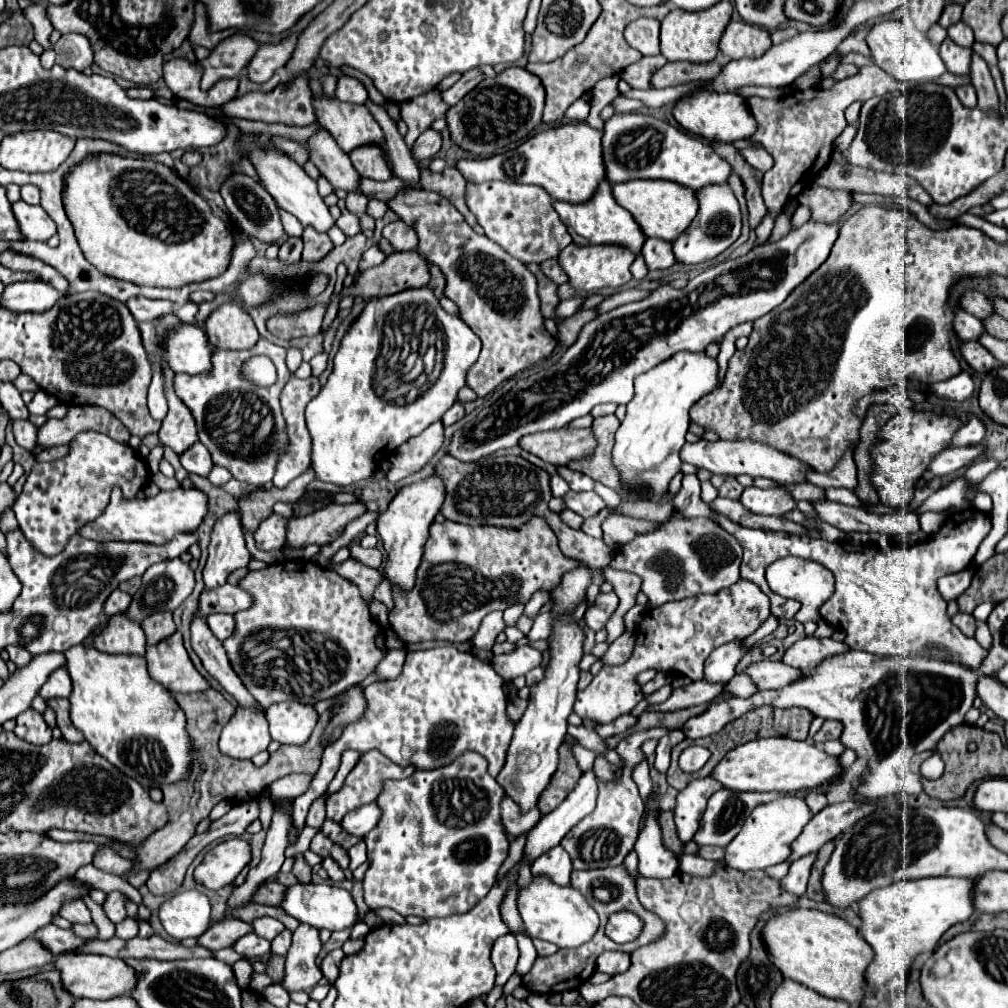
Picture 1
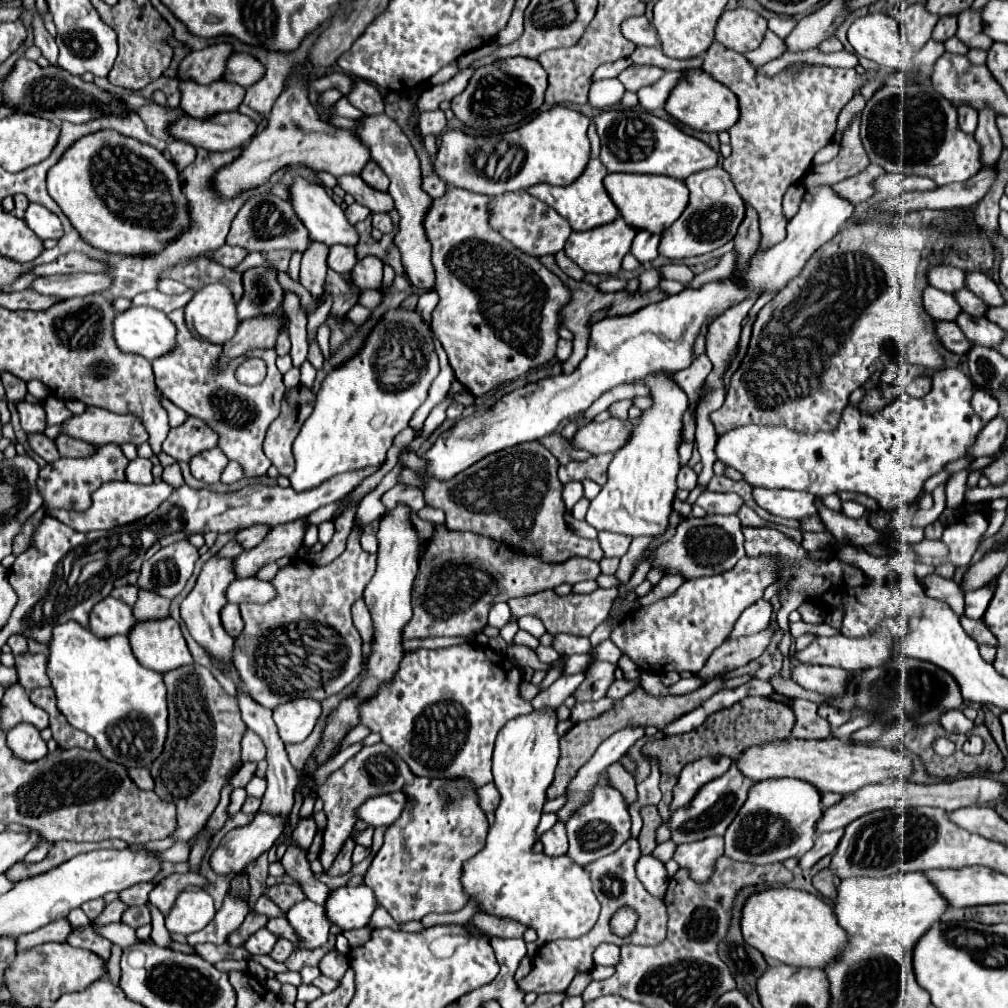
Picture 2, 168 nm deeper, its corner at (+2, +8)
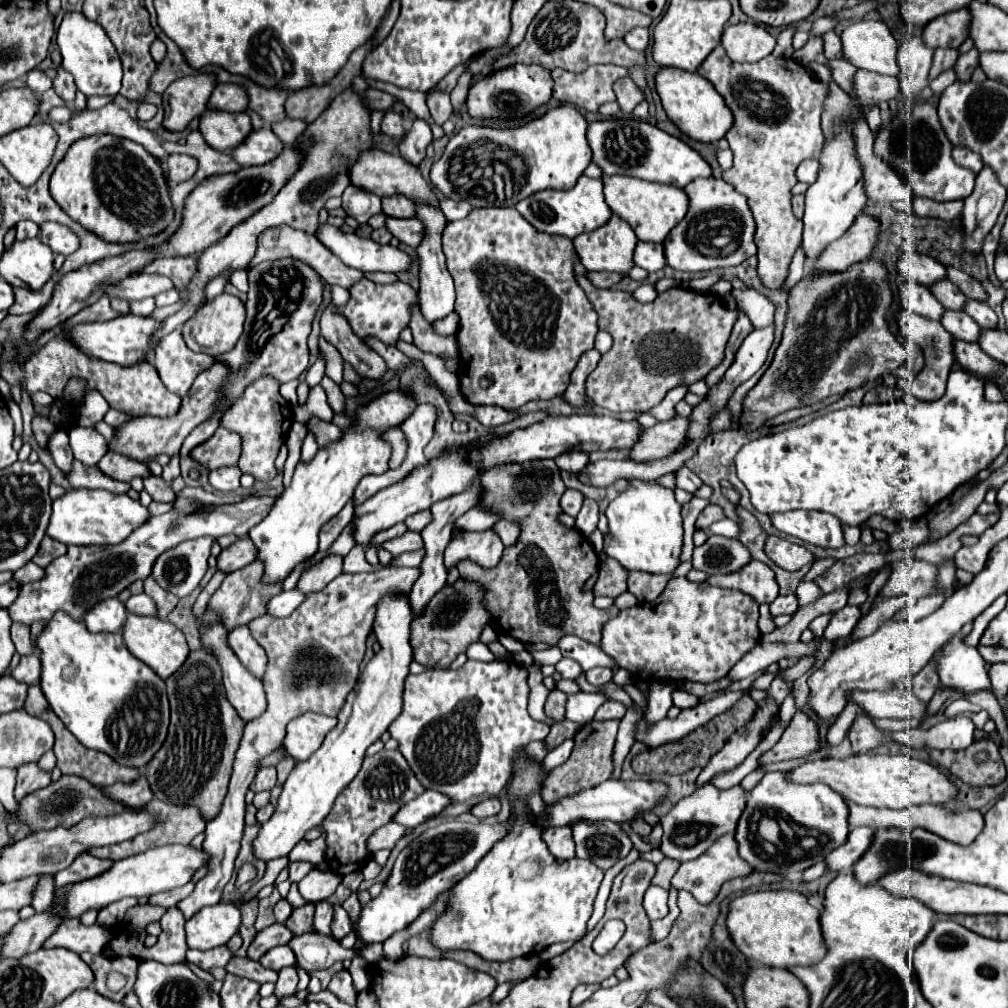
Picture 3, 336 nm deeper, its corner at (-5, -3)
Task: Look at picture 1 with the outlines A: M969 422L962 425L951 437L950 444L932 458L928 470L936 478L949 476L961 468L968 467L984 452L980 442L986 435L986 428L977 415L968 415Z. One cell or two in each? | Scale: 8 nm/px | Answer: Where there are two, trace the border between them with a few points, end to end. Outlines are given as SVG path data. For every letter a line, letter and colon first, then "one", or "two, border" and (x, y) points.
A: two, border (979, 442), (977, 445), (948, 447)

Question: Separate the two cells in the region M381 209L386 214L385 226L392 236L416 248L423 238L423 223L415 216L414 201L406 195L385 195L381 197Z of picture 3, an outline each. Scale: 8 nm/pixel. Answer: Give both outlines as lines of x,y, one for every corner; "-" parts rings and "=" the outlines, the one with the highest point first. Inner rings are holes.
403,194
381,197
381,209
390,217
406,219
415,216
414,201
=
387,216
385,226
393,237
411,248
416,248
423,238
423,223
416,216
406,219

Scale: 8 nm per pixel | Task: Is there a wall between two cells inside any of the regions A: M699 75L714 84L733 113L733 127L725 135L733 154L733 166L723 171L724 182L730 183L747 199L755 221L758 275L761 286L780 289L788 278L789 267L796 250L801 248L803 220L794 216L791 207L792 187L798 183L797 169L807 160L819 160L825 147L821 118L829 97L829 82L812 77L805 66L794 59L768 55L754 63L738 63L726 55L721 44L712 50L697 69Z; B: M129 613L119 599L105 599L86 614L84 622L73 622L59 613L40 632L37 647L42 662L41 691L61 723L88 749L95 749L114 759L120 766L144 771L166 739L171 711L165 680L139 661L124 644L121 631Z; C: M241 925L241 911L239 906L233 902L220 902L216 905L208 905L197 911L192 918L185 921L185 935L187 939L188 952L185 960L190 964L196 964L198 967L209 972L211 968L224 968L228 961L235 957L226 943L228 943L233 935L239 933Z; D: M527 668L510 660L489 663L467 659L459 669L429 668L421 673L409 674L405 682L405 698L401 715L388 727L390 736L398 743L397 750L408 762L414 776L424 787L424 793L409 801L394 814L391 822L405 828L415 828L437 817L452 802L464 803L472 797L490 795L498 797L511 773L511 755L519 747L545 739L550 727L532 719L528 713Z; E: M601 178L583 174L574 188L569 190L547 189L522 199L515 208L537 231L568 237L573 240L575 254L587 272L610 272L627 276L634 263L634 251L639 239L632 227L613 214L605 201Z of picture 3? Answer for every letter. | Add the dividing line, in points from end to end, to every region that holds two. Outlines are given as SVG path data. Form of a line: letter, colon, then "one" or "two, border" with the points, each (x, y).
A: one
B: two, border (84, 622), (85, 626), (92, 632), (120, 634)
C: two, border (225, 945), (220, 944), (205, 950), (189, 948)
D: two, border (425, 790), (436, 790), (446, 794), (453, 801)
E: two, border (613, 214), (603, 225), (594, 230), (583, 232), (573, 240)

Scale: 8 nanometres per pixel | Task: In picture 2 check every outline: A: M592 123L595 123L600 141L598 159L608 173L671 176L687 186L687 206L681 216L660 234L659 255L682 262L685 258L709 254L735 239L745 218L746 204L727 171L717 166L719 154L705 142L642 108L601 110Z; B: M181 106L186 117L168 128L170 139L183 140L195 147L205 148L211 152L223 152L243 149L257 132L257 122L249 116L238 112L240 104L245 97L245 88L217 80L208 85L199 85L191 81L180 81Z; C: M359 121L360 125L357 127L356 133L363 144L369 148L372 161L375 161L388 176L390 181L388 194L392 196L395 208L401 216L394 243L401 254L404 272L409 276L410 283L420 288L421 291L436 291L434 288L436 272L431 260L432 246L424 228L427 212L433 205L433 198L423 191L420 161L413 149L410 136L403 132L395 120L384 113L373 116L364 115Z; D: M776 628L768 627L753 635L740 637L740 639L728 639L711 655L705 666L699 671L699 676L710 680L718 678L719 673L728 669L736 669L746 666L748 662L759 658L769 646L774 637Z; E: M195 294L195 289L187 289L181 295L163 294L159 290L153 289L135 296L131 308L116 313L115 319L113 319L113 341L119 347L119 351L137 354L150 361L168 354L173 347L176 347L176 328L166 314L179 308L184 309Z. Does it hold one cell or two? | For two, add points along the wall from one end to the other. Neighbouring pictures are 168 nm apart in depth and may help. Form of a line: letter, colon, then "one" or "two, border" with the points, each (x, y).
A: two, border (716, 165), (689, 174), (682, 180)
B: two, border (236, 111), (223, 111), (207, 119), (186, 115)
C: one
D: one
E: two, border (131, 305), (148, 305), (165, 314)

